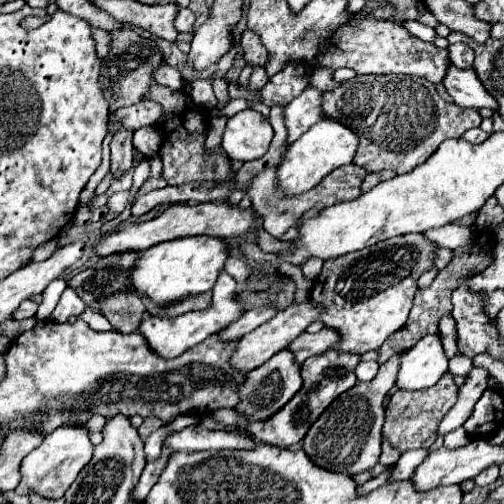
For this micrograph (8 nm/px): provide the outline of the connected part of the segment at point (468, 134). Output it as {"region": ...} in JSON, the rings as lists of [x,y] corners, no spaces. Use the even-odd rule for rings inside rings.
{"region":[[[470,128],[470,130],[464,132],[462,138],[464,138],[466,142],[470,142],[470,144],[478,144],[478,142],[484,142],[484,140],[488,138],[488,132],[484,132],[484,130],[480,130],[480,128]]]}

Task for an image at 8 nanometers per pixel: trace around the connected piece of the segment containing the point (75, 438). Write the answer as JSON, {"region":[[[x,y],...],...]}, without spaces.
{"region":[[[62,424],[54,432],[50,432],[44,438],[44,442],[22,460],[20,466],[22,480],[16,492],[30,494],[30,490],[34,490],[44,498],[62,498],[64,492],[70,488],[70,484],[76,480],[78,472],[92,460],[92,454],[94,454],[94,444],[90,442],[88,428],[82,424]]]}

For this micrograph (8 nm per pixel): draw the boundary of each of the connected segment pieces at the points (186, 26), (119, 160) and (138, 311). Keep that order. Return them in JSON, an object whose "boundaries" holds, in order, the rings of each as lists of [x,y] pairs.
{"boundaries":[[[[178,6],[178,16],[176,16],[176,30],[178,32],[192,32],[194,24],[194,12],[190,8],[180,8]]],[[[122,130],[122,132],[116,132],[110,142],[112,172],[118,176],[122,176],[132,166],[132,158],[134,158],[132,136],[134,136],[134,130]]],[[[126,290],[122,294],[114,294],[112,298],[102,300],[100,310],[118,332],[130,334],[130,332],[138,332],[144,306],[136,298],[134,290]]]]}

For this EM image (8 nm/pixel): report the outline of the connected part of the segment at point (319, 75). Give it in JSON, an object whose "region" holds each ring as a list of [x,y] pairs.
{"region":[[[322,68],[322,70],[316,70],[310,78],[310,84],[314,88],[318,88],[320,92],[328,92],[328,90],[334,90],[338,86],[338,82],[332,78],[332,72],[328,68]]]}

